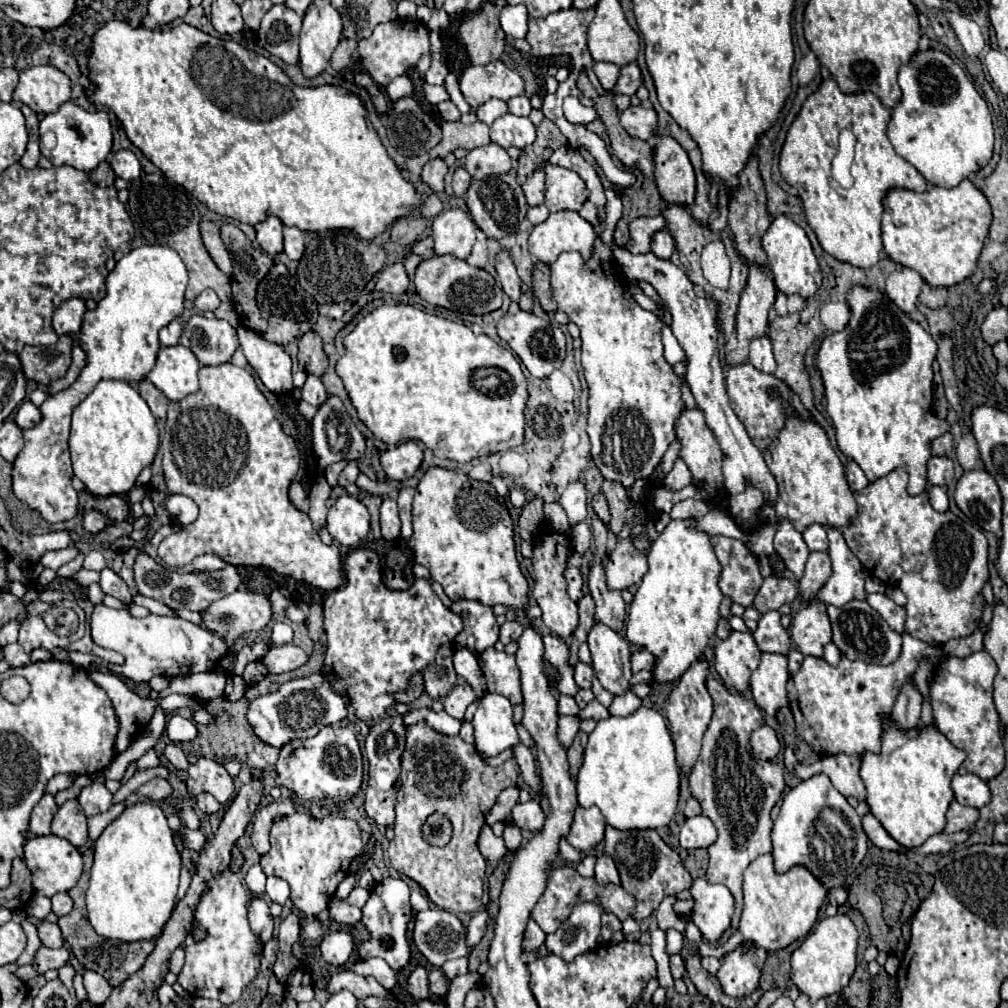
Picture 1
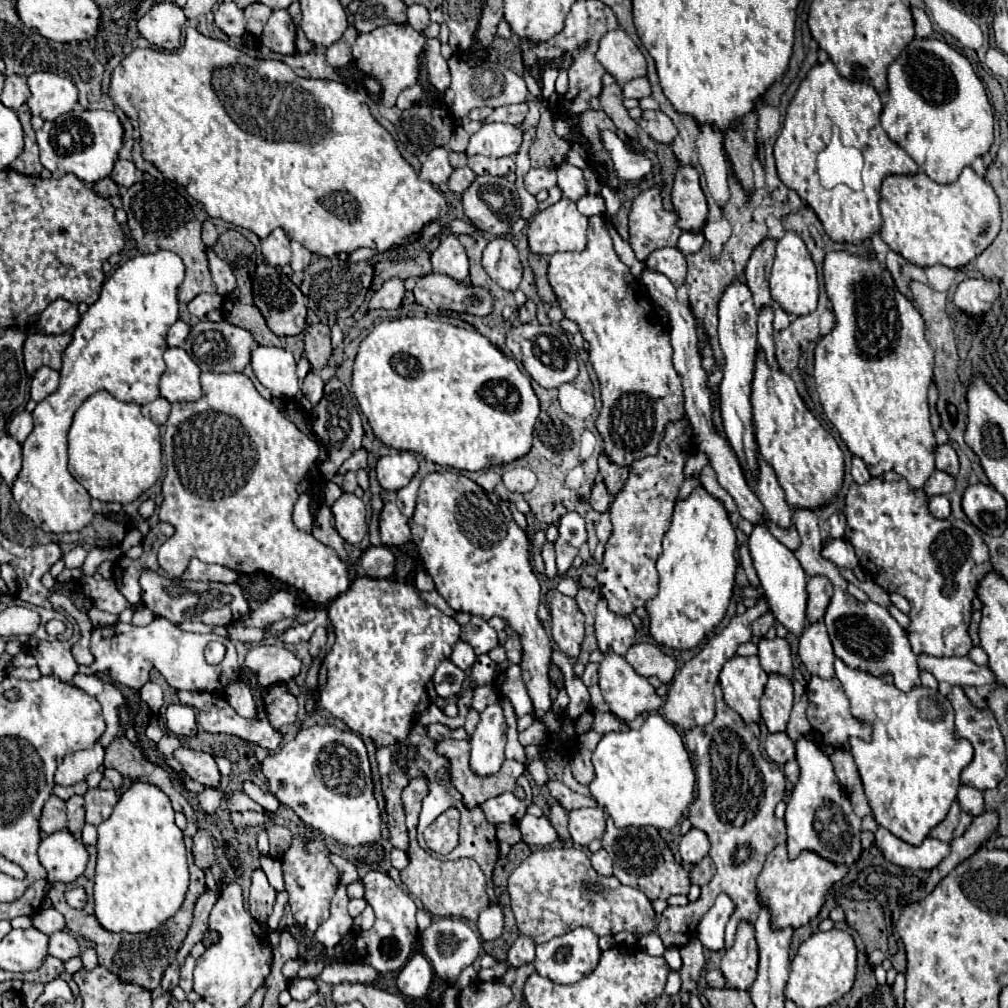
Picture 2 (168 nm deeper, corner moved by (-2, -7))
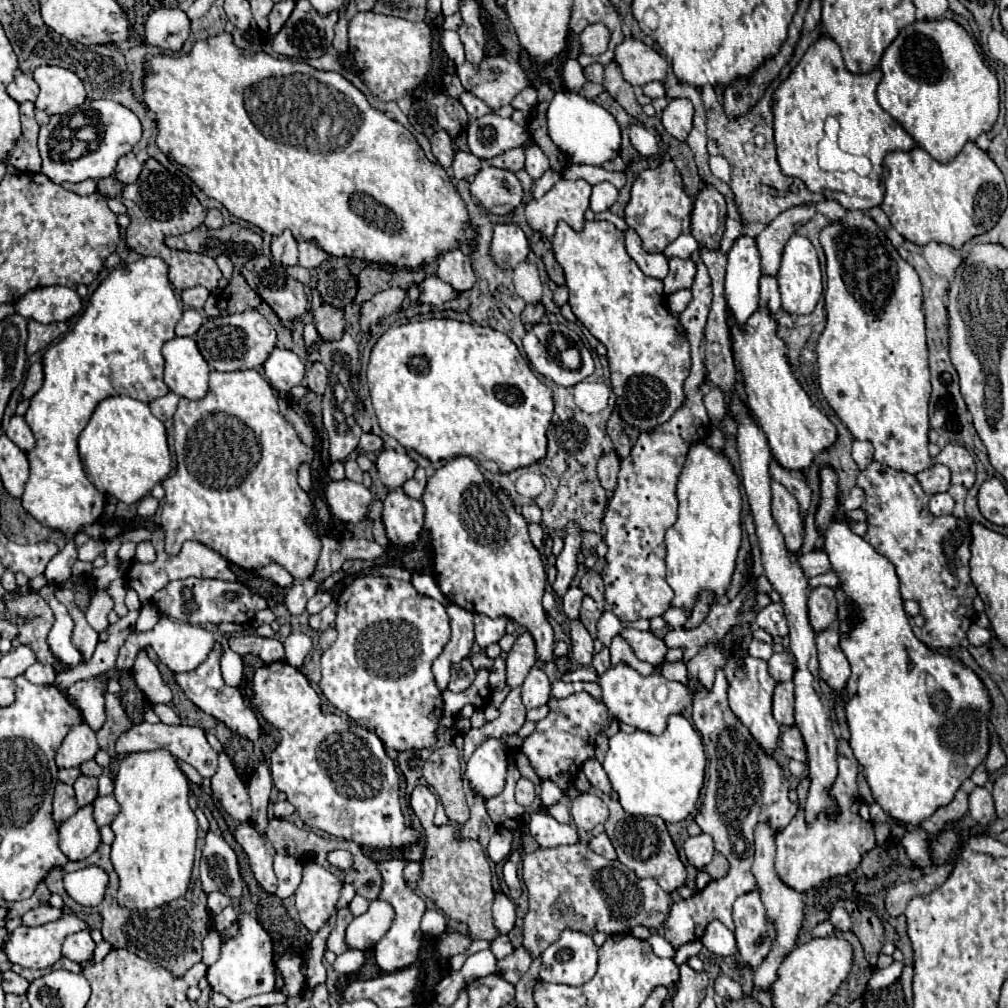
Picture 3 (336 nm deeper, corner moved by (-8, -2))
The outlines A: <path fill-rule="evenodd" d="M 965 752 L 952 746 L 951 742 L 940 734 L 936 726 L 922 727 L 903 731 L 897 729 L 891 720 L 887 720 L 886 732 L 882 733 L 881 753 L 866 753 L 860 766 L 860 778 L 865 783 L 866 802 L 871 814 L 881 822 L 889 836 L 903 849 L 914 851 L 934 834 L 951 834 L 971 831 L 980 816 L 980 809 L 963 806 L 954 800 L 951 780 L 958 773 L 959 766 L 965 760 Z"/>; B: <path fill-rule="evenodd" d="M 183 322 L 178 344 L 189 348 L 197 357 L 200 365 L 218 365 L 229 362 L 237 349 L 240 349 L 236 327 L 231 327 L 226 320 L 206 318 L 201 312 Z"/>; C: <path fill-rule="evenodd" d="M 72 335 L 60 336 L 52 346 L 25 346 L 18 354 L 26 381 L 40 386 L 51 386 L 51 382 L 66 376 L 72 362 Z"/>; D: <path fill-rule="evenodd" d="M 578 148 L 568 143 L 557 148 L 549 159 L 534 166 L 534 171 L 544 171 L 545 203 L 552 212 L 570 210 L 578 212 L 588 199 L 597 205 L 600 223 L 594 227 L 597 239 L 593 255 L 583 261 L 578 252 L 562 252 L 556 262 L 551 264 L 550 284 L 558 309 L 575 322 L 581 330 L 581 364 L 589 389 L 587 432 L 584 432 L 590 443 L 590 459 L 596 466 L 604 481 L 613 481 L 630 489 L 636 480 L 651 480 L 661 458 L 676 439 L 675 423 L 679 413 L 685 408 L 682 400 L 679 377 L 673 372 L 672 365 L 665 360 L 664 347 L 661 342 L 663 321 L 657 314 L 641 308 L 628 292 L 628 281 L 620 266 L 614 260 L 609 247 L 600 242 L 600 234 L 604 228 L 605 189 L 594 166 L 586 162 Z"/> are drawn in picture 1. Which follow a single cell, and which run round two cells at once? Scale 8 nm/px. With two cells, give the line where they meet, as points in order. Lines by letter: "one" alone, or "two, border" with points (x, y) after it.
A: two, border (953, 798), (945, 814), (946, 819), (943, 832)
B: one
C: one
D: two, border (547, 159), (553, 164), (574, 171), (586, 185), (588, 198)

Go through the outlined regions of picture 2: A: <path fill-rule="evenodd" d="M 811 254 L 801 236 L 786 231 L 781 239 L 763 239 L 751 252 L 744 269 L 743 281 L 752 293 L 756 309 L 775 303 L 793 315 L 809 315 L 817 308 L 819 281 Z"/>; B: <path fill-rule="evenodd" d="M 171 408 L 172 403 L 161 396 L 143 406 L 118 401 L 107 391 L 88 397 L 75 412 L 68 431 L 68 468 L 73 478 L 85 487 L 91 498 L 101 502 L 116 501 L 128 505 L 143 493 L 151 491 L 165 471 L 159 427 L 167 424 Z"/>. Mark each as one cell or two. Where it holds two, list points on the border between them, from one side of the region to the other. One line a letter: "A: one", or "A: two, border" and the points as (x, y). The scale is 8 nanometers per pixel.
A: two, border (778, 240), (775, 243), (774, 259), (768, 276), (770, 297), (773, 302)
B: two, border (141, 406), (140, 411), (159, 426)

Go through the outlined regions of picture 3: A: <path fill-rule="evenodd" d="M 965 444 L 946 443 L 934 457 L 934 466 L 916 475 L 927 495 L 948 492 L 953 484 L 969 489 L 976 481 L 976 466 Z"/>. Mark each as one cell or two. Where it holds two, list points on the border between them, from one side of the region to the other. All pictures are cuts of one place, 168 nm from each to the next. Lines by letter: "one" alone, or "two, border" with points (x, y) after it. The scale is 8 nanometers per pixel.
A: two, border (934, 463), (940, 463), (948, 469), (952, 483)

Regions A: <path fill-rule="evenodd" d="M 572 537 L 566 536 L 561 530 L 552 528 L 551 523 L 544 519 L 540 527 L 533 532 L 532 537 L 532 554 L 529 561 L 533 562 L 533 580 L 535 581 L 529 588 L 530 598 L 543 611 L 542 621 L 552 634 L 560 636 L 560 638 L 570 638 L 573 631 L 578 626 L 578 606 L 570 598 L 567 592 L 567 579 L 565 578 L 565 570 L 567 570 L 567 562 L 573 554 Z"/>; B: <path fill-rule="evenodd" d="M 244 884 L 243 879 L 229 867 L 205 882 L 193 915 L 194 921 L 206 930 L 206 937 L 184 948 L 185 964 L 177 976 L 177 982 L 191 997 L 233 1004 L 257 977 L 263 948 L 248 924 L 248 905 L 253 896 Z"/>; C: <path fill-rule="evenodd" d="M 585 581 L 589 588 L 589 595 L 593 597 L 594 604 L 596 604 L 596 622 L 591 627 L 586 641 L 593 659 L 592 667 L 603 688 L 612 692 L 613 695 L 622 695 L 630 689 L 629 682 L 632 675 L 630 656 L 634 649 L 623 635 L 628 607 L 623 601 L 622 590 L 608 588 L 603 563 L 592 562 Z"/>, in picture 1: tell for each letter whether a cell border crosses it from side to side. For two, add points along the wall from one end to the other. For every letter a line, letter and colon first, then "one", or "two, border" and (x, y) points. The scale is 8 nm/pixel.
A: one
B: one
C: two, border (596, 621), (605, 623), (614, 630), (622, 632)

